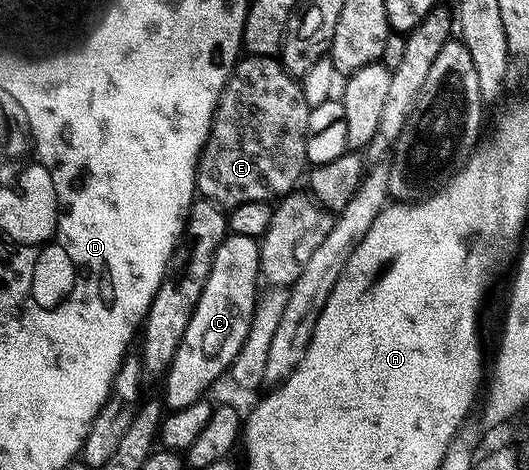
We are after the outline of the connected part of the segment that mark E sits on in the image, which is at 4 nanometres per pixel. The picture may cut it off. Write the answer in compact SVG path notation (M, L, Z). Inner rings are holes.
M248 55L237 60L236 68L228 79L228 86L224 88L224 96L216 107L212 130L200 155L200 167L196 171L199 196L231 211L242 203L272 203L293 192L299 186L296 184L299 183L304 169L306 173L308 165L306 123L309 108L304 98L303 84L289 74L275 56Z

